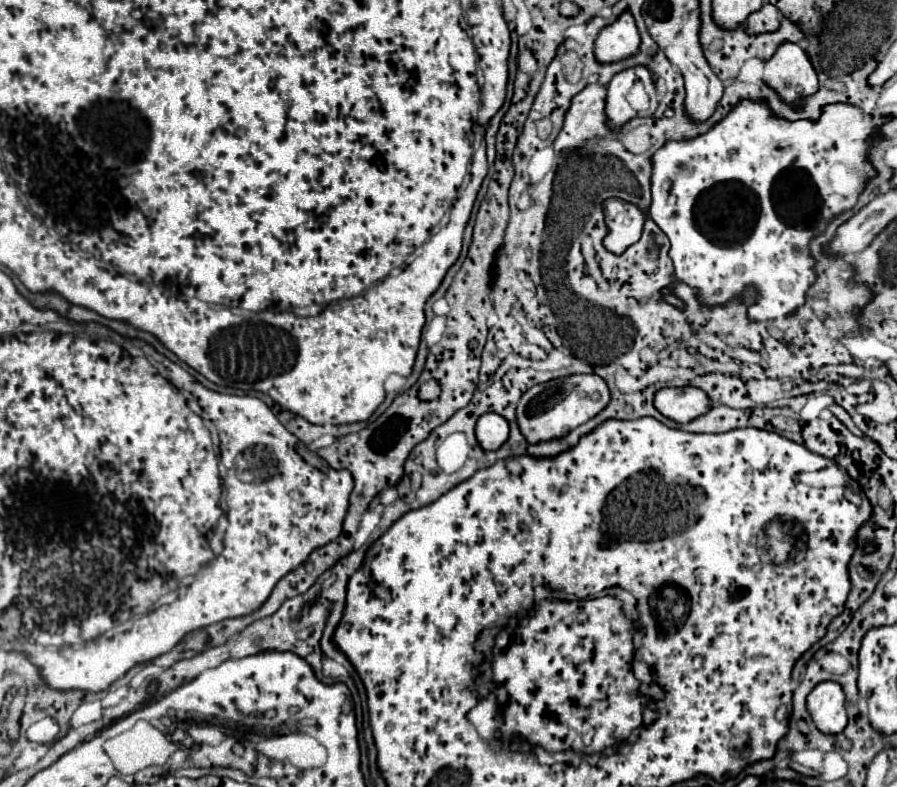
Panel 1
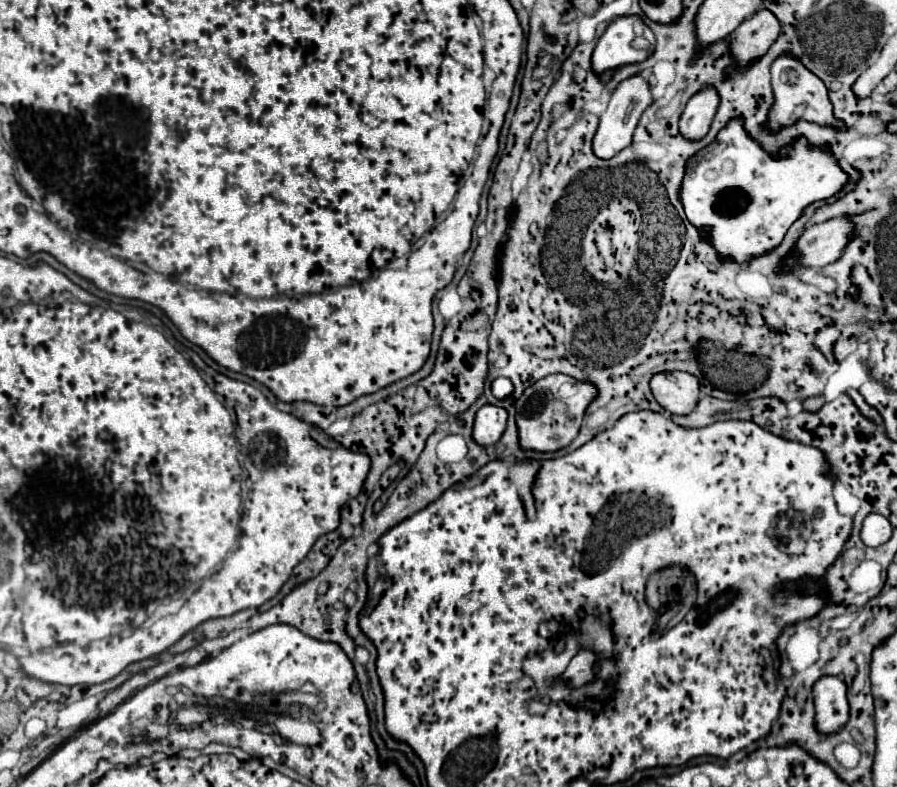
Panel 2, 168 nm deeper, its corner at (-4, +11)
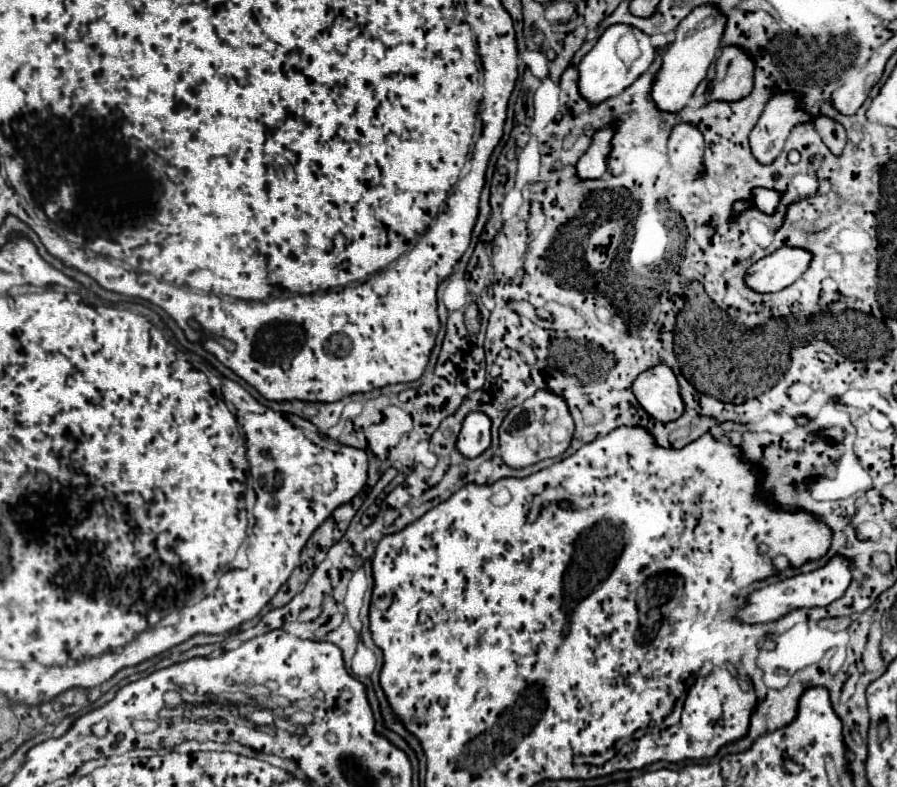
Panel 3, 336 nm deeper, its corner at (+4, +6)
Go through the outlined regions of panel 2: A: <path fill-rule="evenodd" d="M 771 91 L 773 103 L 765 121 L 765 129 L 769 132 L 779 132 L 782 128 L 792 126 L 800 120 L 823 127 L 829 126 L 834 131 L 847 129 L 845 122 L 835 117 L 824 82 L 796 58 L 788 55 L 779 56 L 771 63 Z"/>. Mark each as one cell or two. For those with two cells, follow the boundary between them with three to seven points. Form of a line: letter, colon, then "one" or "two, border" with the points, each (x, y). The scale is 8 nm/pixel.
A: one

